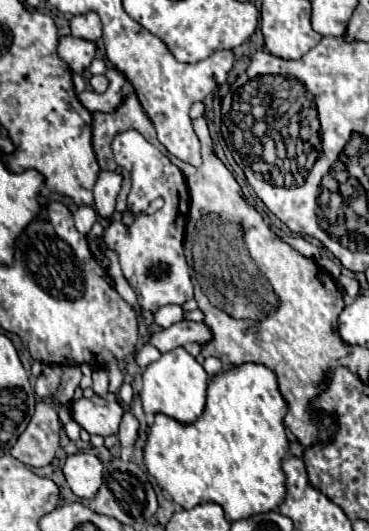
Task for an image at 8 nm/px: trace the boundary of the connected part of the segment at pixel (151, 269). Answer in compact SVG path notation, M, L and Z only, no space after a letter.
M137 131L119 133L113 139L113 155L115 163L131 177L131 191L127 197L129 211L145 213L149 203L157 197L163 197L165 205L151 215L137 217L129 227L113 221L105 227L103 241L119 255L123 275L133 287L137 301L145 311L155 313L157 309L171 303L183 305L185 301L193 299L191 273L183 251L185 221L189 215L189 187L185 183L185 177L157 147L153 147Z

